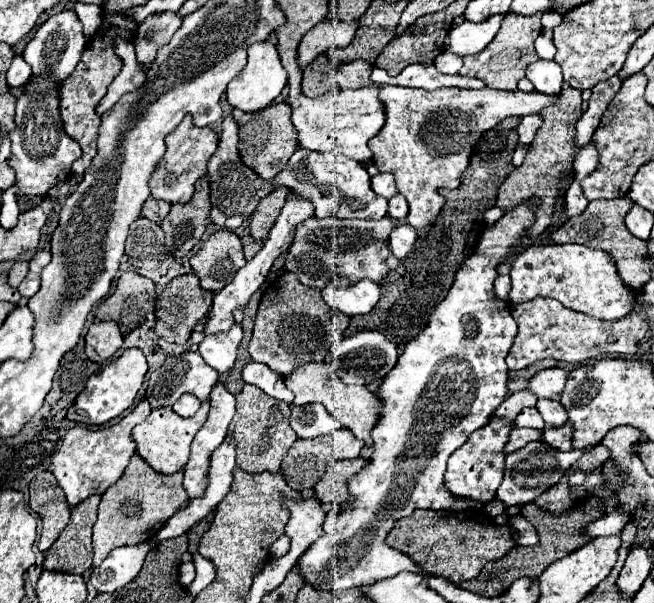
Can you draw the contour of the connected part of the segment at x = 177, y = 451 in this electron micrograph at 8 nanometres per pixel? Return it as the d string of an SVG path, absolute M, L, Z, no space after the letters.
M209 402L201 404L199 412L187 420L183 420L181 416L175 416L171 408L153 410L147 416L147 420L137 424L131 432L131 438L135 442L135 452L143 456L143 460L159 474L175 474L185 470L189 462L189 454L191 454L191 442L195 434L199 432L199 428L203 426L203 420L207 420L207 408L209 408Z

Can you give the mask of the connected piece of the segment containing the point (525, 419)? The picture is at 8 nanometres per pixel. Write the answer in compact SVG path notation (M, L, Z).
M525 408L521 414L519 414L519 420L515 422L517 426L525 426L525 428L535 428L535 430L539 430L539 432L543 432L545 430L545 422L543 422L543 418L539 416L539 412L537 412L537 408Z

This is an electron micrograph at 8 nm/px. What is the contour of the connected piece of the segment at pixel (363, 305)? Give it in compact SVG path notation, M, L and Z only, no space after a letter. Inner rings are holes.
M359 280L341 288L335 282L329 282L327 288L323 288L323 298L329 306L347 316L367 314L379 300L379 284L373 280Z

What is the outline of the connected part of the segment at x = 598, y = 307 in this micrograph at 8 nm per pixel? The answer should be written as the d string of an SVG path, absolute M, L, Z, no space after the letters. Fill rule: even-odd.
M539 244L529 246L513 258L511 264L511 292L513 304L527 302L535 296L547 296L559 300L563 306L589 314L601 320L619 320L627 316L635 306L635 288L629 288L617 272L611 254L599 248L587 248L581 244Z

